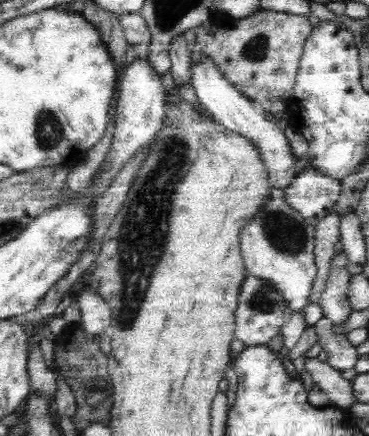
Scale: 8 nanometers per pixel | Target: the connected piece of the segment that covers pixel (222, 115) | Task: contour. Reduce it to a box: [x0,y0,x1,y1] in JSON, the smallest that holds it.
[189,52,297,193]

